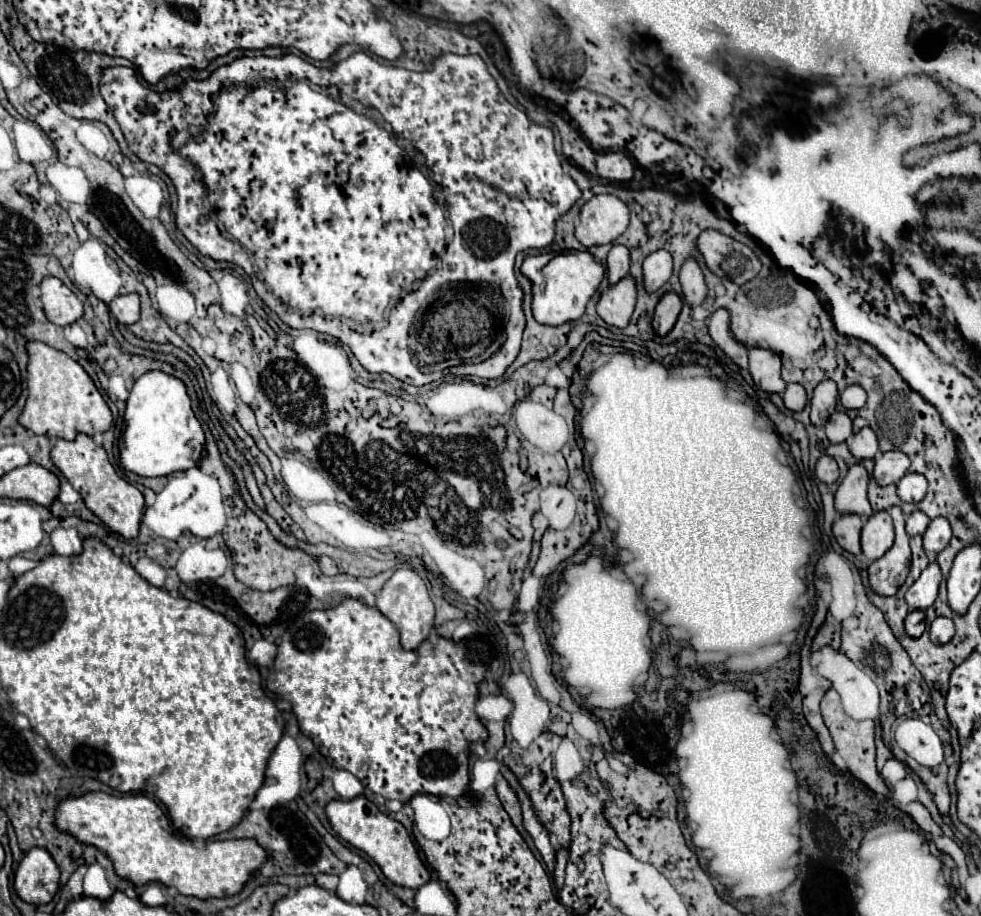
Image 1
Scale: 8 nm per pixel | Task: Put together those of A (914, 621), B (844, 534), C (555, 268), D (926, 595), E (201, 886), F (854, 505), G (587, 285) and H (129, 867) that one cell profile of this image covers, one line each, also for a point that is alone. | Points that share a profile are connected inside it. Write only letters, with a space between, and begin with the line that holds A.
A
B
C G
D
E H
F

